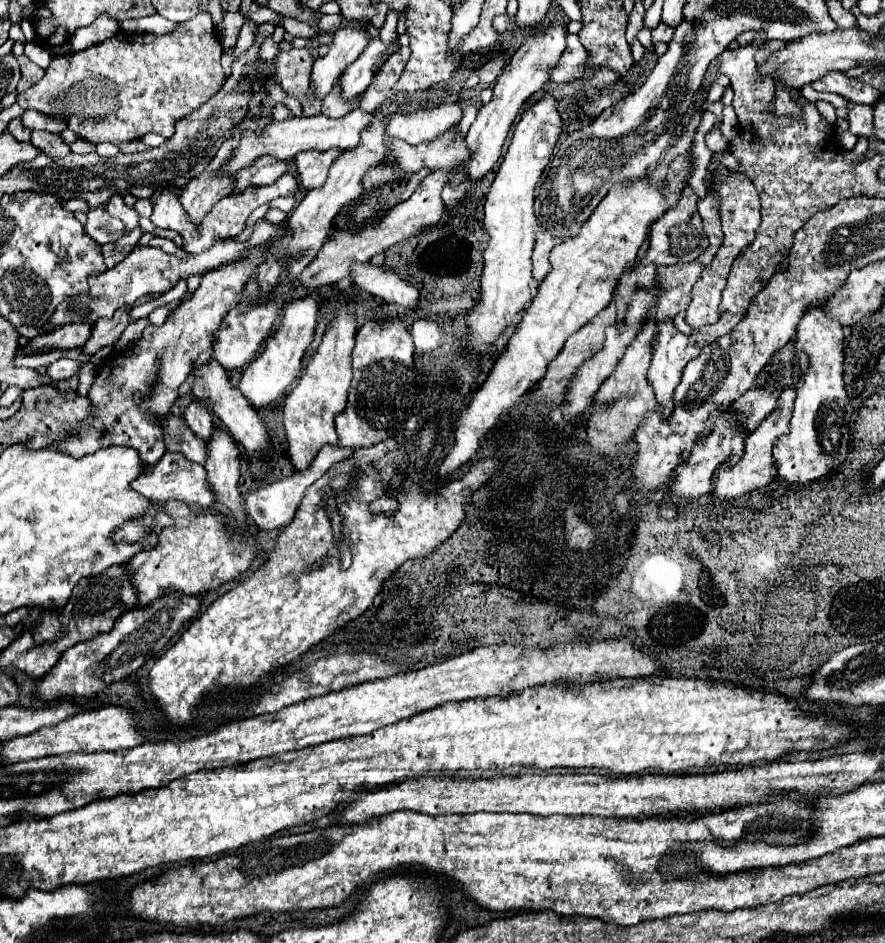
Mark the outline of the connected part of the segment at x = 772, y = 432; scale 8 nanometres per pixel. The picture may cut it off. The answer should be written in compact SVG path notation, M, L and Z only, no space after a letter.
M795 384L785 388L779 396L779 406L747 436L745 440L745 454L741 456L741 460L735 466L729 466L727 470L717 474L717 480L713 484L713 494L719 500L737 500L743 498L747 492L765 488L773 478L773 446L777 442L777 438L781 434L787 434L789 428L789 420L791 420L791 410L793 410L793 402L795 402Z

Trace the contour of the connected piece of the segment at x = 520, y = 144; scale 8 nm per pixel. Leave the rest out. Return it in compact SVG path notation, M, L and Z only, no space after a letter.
M545 96L535 102L521 116L515 126L509 150L499 166L499 172L489 188L485 202L485 228L491 242L485 250L485 268L481 276L481 302L467 316L465 340L471 342L475 352L491 352L495 340L505 332L505 328L515 320L515 316L531 302L529 282L531 274L531 252L535 244L535 234L539 230L533 200L535 186L553 154L555 142L561 134L561 116L555 110L555 98Z

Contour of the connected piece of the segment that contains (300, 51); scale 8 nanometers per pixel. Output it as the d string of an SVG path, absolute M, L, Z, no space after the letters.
M293 48L289 52L279 52L273 60L275 70L271 78L289 94L295 96L305 116L321 114L321 102L313 100L309 94L309 76L313 66L313 56L307 48Z

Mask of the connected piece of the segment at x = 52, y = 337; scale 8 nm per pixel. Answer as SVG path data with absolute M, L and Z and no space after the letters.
M65 324L61 328L55 328L49 334L37 336L29 342L29 348L43 348L43 346L53 346L53 348L61 348L61 350L69 350L69 348L77 348L81 344L85 344L89 340L89 334L93 330L93 324Z

